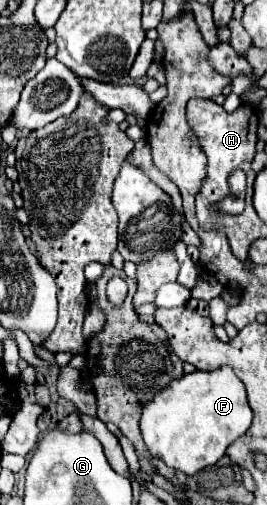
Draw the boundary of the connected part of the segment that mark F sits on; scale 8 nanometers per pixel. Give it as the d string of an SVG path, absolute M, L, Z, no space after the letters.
M223 365L215 371L193 371L189 375L181 375L173 379L167 387L163 387L151 401L147 401L141 409L141 437L147 445L147 451L153 457L163 459L163 463L175 471L183 471L185 475L193 475L209 465L215 465L223 455L225 449L249 429L251 425L251 407L247 405L243 383L237 379L231 367Z

